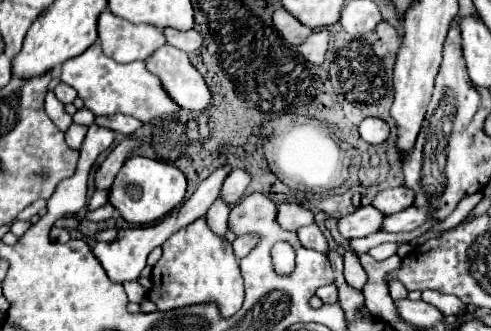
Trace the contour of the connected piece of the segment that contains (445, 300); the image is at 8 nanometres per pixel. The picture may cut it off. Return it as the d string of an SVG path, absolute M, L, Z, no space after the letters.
M425 290L424 301L438 307L444 315L456 315L458 311L466 309L466 305L460 299L456 299L454 295L444 295L436 290Z

